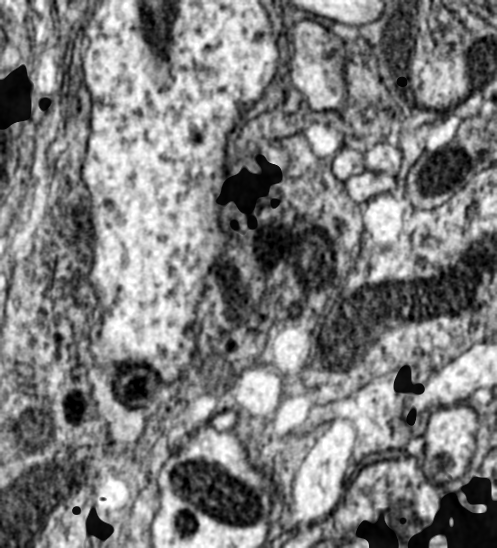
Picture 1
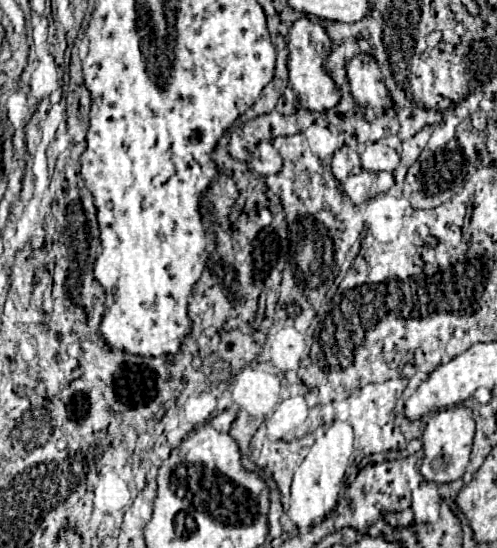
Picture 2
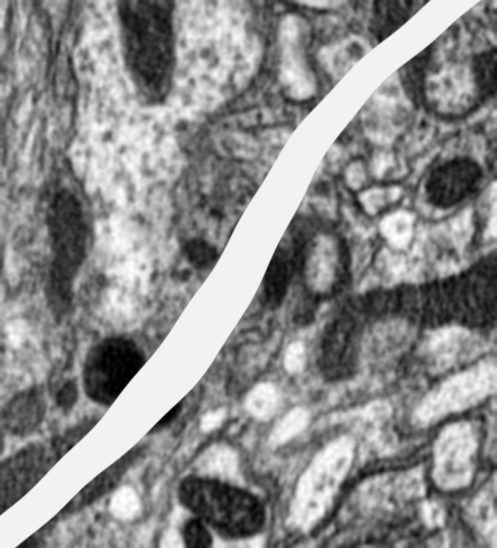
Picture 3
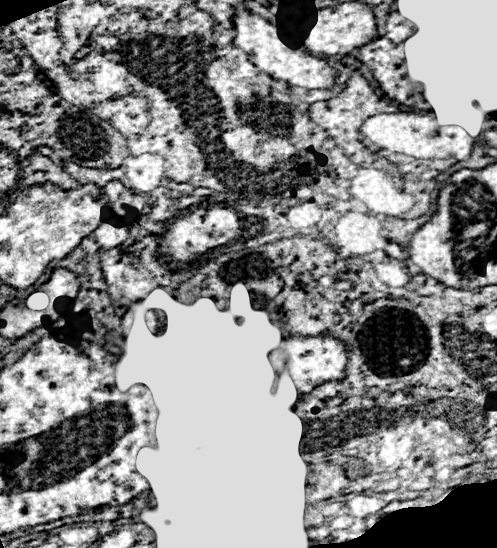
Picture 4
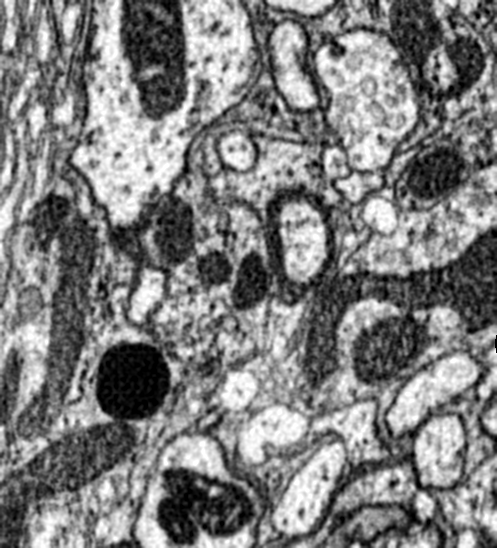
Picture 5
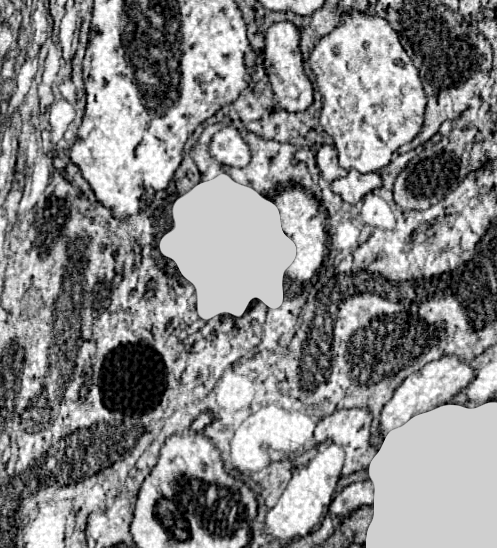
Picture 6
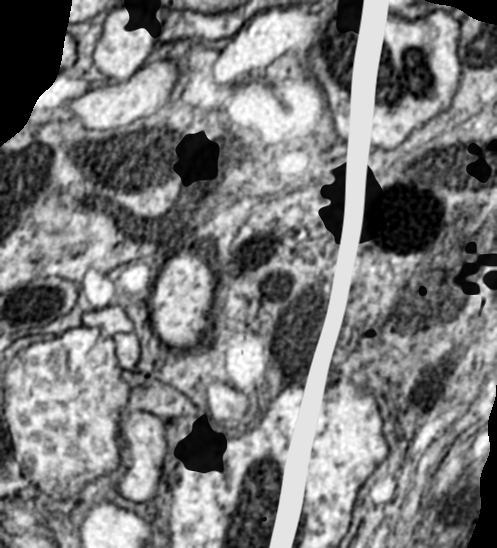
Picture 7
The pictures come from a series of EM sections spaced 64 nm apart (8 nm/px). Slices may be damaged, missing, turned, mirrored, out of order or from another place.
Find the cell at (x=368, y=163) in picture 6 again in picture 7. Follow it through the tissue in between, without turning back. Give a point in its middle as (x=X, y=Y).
(x=62, y=394)

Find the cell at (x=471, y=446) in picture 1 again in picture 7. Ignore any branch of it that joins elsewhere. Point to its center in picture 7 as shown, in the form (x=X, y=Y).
(x=127, y=39)

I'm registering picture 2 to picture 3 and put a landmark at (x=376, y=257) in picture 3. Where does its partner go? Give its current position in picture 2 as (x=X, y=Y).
(x=362, y=246)

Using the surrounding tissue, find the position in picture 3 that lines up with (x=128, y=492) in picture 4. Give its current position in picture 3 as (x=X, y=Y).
(x=79, y=69)

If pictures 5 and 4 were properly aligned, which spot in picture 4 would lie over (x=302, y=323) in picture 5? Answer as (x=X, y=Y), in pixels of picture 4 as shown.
(x=274, y=206)

